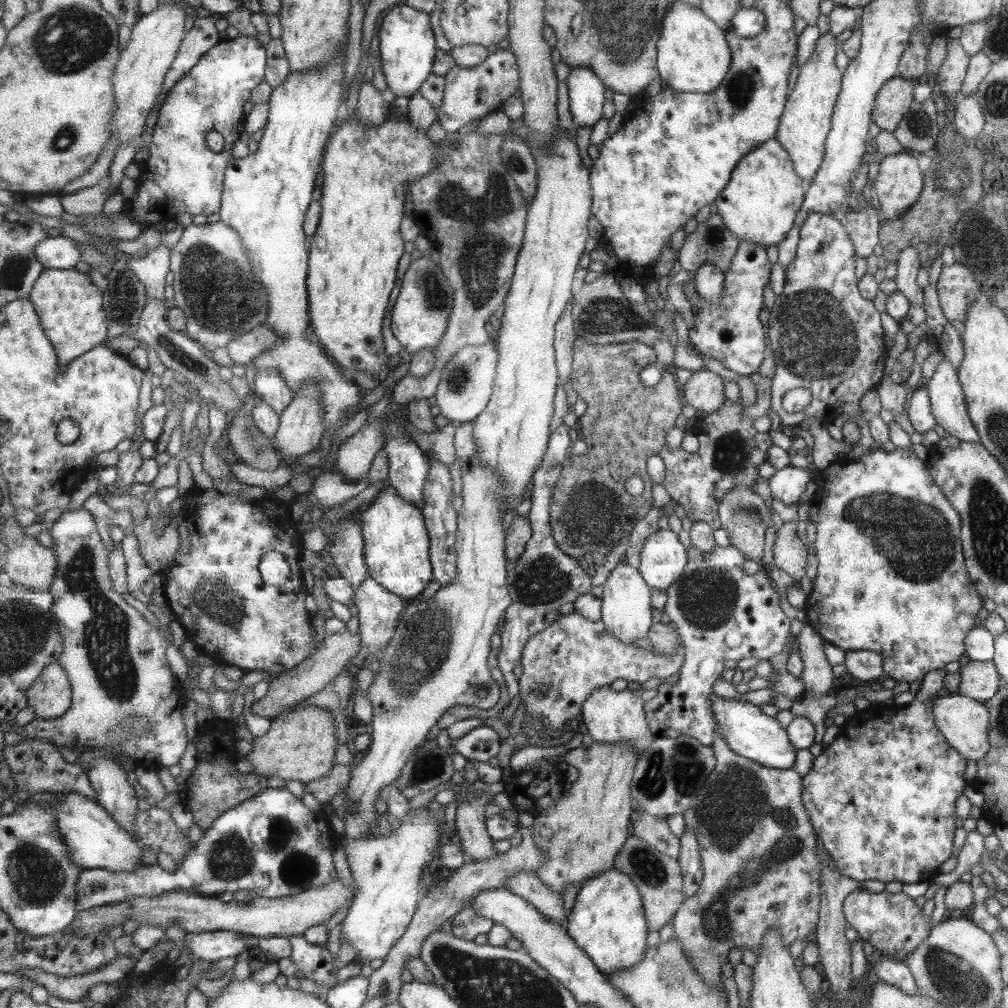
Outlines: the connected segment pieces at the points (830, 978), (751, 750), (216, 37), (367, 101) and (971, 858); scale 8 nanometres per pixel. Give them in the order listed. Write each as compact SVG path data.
M818 842L819 853L823 856L822 862L822 892L821 908L817 923L817 930L813 932L813 938L818 946L818 964L821 964L822 980L827 981L830 990L829 995L837 1004L845 1004L847 1000L847 990L849 990L852 981L850 973L850 942L843 935L847 927L842 914L842 903L844 898L855 888L861 888L866 893L881 893L884 891L885 884L876 880L866 880L855 882L851 878L845 878L834 868L834 864L823 849L823 845Z
M712 692L708 694L708 703L716 724L715 732L725 737L726 743L739 756L769 768L784 769L793 766L797 749L790 743L785 729L780 728L774 716L767 715L760 707L744 700L727 700Z
M204 13L200 19L194 22L194 27L185 36L179 54L167 73L162 92L157 96L155 106L147 116L146 127L142 134L144 142L150 144L152 141L153 130L157 119L160 117L158 112L168 92L195 68L195 65L205 54L223 40L219 30L215 28L215 22L221 18L223 18L223 15L219 13Z
M368 82L362 84L359 92L359 101L355 111L359 122L366 127L381 124L387 120L389 102L384 101L381 93Z
M976 830L967 831L965 836L965 842L957 857L957 866L955 869L945 875L937 875L936 880L933 881L935 885L941 885L941 887L948 887L957 882L961 874L970 872L973 867L979 865L979 859L984 854L983 837Z

